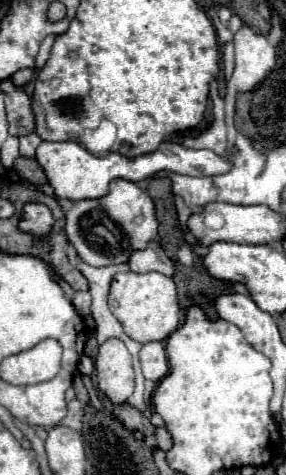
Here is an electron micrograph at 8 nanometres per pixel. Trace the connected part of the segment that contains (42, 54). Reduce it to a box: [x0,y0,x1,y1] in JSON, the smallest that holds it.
[36,37,56,69]

